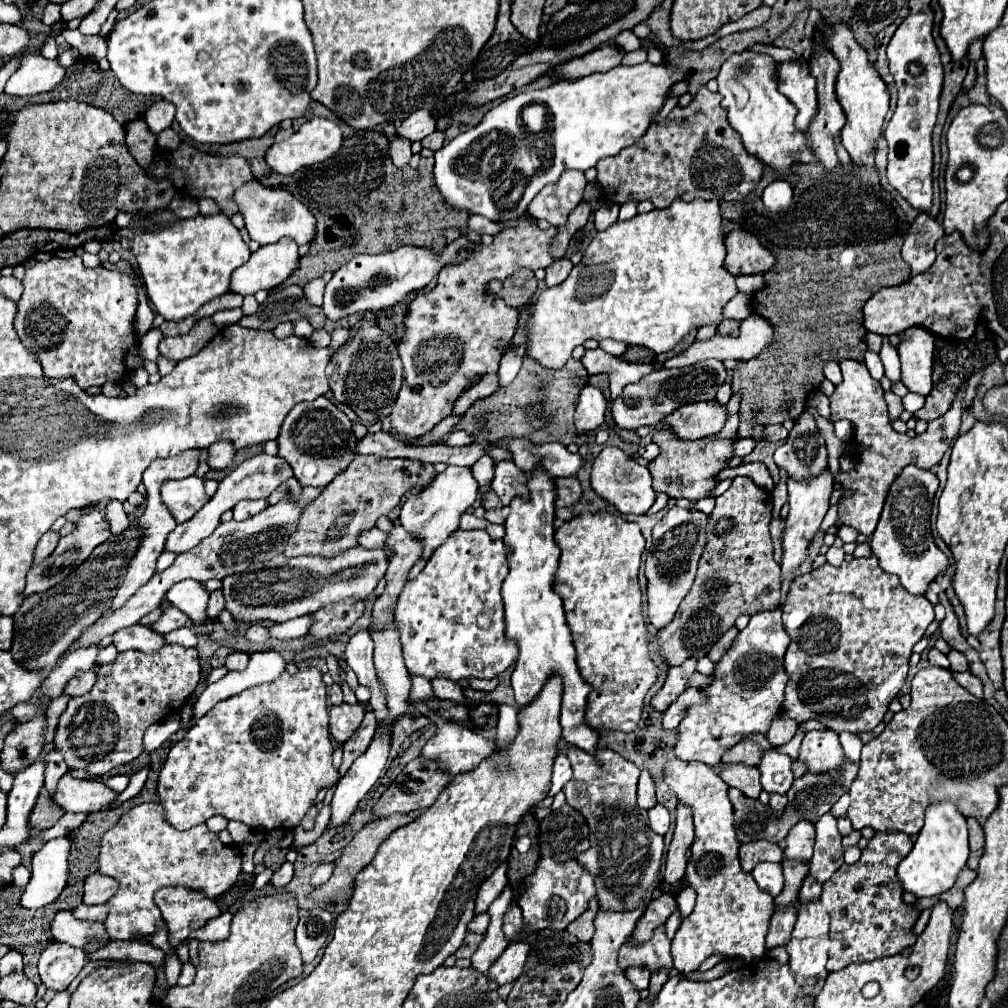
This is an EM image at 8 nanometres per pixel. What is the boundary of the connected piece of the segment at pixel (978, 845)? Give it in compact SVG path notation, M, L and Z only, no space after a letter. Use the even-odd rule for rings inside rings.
M968 819L968 829L970 829L970 849L978 851L984 847L984 833L982 825L976 819Z

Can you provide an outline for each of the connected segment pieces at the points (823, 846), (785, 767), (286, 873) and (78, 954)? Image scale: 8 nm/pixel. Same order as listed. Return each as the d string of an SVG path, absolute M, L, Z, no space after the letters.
M828 811L816 823L816 847L810 859L810 877L814 877L814 881L824 883L844 863L840 841L842 835L836 829L836 817Z
M770 747L762 751L758 771L762 787L768 793L786 793L794 781L792 757L782 753L780 747Z
M284 863L284 865L274 873L274 877L272 877L270 883L272 883L276 889L280 889L280 887L284 887L286 883L290 883L292 875L294 875L294 867L292 867L292 863Z
M54 941L48 945L38 961L40 979L48 989L60 991L70 985L70 981L80 973L86 963L86 953L68 943Z

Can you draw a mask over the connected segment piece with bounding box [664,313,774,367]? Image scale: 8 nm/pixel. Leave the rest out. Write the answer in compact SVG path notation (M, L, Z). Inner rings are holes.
M752 313L748 319L740 323L740 333L736 337L722 337L714 335L708 341L696 341L692 343L684 353L668 359L664 367L684 367L684 365L694 365L702 359L736 359L736 361L748 361L760 355L766 347L770 347L774 339L774 329L772 325Z

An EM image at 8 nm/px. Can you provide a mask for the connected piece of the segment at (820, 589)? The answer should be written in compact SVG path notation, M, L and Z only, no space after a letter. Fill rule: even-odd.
M872 555L868 559L852 559L852 561L844 561L840 567L834 567L830 563L824 563L822 567L814 569L812 573L806 573L806 575L800 575L794 579L792 587L790 587L790 593L782 605L782 621L784 621L784 627L792 639L792 643L788 645L788 651L784 655L784 669L786 669L786 675L788 675L788 683L786 683L786 691L784 691L784 701L782 701L782 711L802 723L802 721L808 721L808 719L816 719L820 721L822 725L826 725L828 729L836 731L836 733L842 733L842 731L850 731L850 733L862 733L862 731L872 731L884 717L884 713L888 711L888 705L894 697L898 697L902 685L904 685L904 679L906 679L906 673L908 673L908 659L912 655L912 647L924 637L926 633L926 627L934 621L934 609L932 609L932 603L924 597L924 595L912 595L908 593L900 579L896 579L896 575L890 575L886 573L884 569L880 569L878 565L878 559Z

